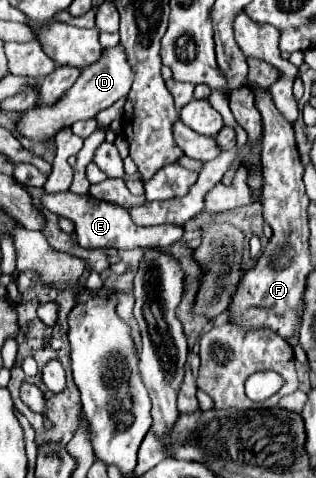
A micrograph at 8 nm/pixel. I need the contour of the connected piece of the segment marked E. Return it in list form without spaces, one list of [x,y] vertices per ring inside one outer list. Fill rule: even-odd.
[[[27,188],[29,194],[37,196],[43,207],[57,214],[59,217],[69,218],[77,224],[77,238],[79,246],[85,250],[131,250],[131,248],[147,248],[147,246],[171,246],[181,240],[183,228],[177,228],[173,224],[161,224],[161,226],[135,226],[133,220],[129,220],[129,212],[125,208],[97,200],[89,194],[79,196],[73,192],[59,192],[59,194],[45,194],[41,188]]]

